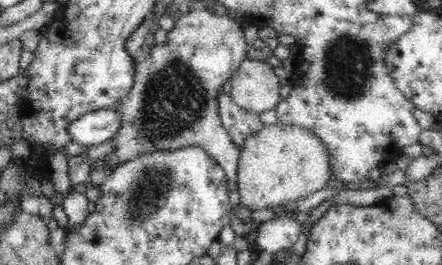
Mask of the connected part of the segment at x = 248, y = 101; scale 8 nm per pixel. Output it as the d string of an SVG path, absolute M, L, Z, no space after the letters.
M246 57L229 80L232 100L246 111L260 115L280 103L281 85L267 61Z

